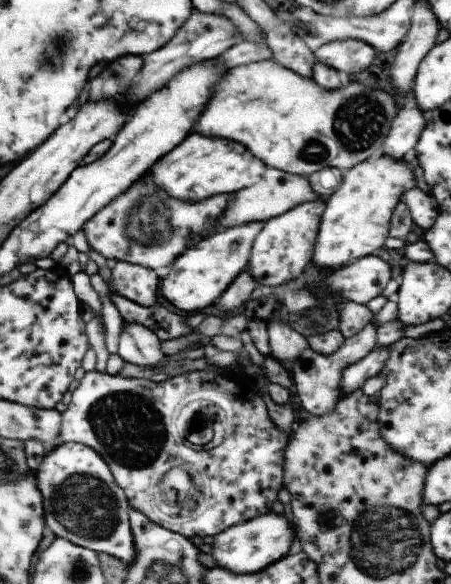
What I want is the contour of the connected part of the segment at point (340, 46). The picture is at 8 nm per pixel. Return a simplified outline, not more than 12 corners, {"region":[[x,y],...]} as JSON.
{"region":[[343,39],[322,44],[315,57],[340,74],[367,69],[379,53]]}

